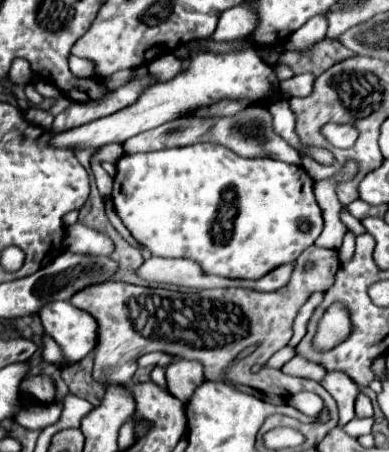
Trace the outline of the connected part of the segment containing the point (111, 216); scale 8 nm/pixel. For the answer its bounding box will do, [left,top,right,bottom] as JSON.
[105,196,143,250]

